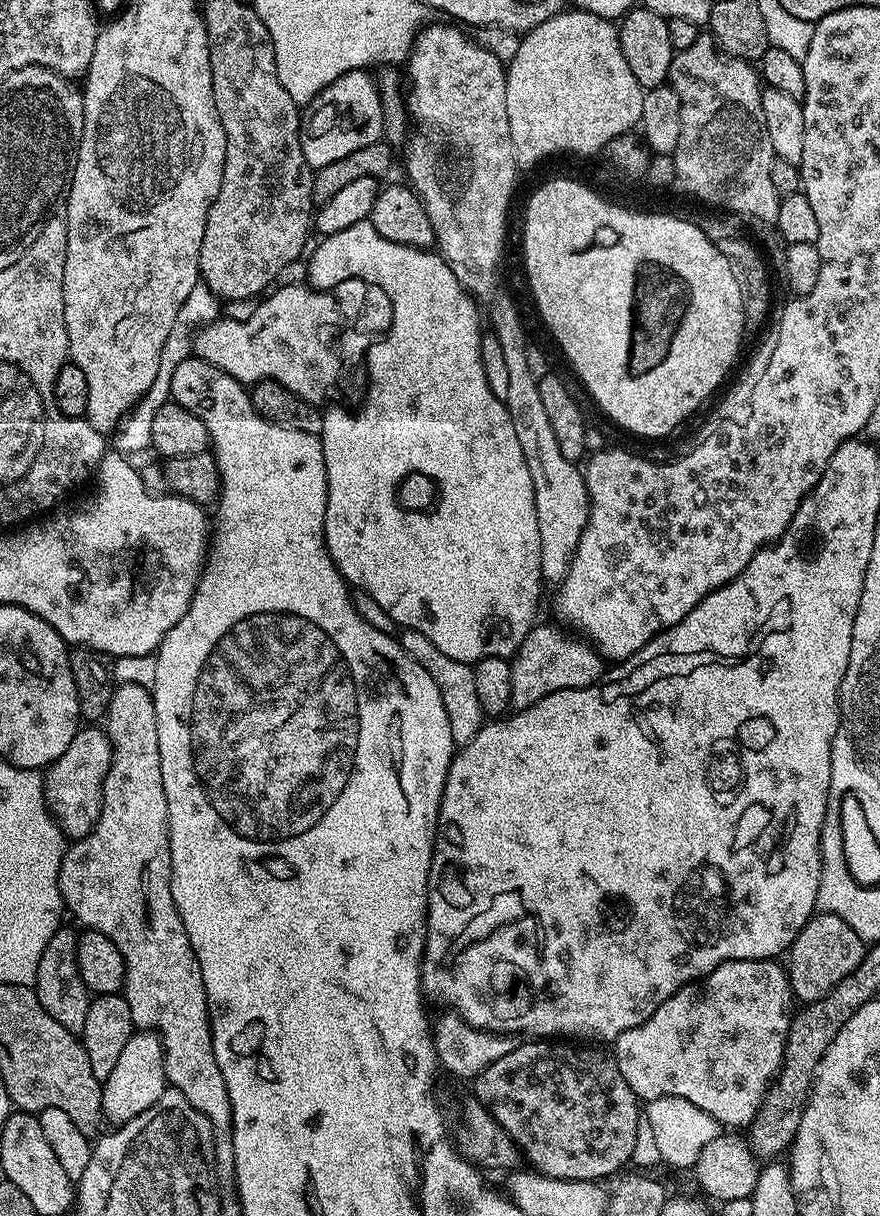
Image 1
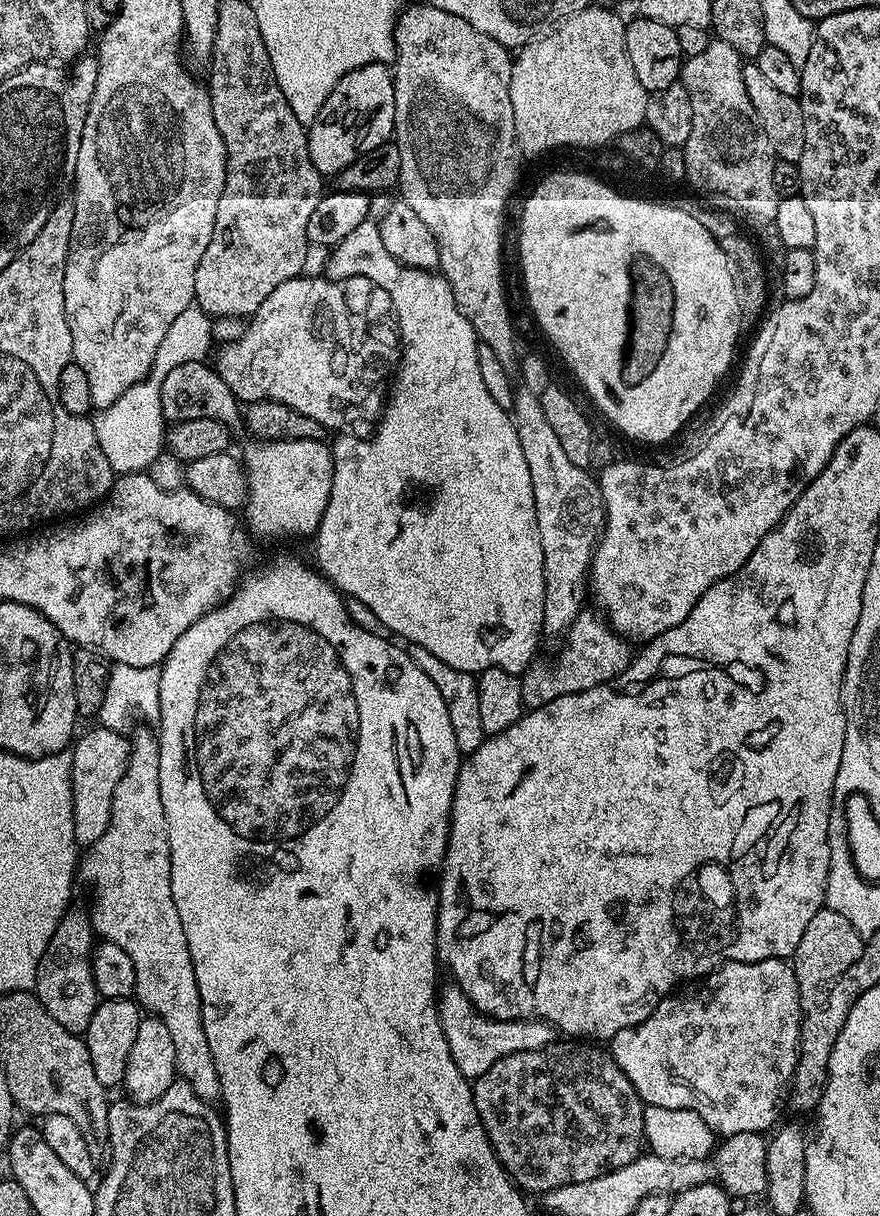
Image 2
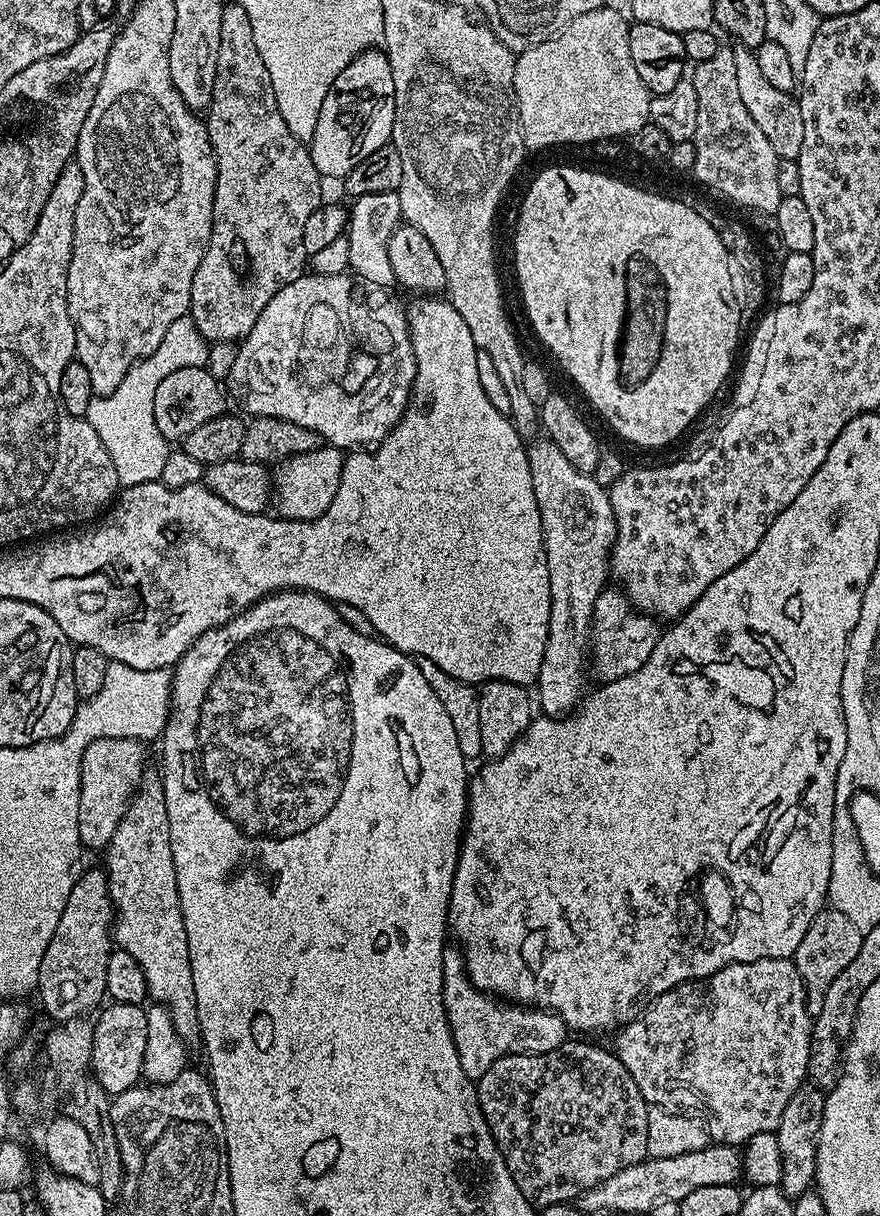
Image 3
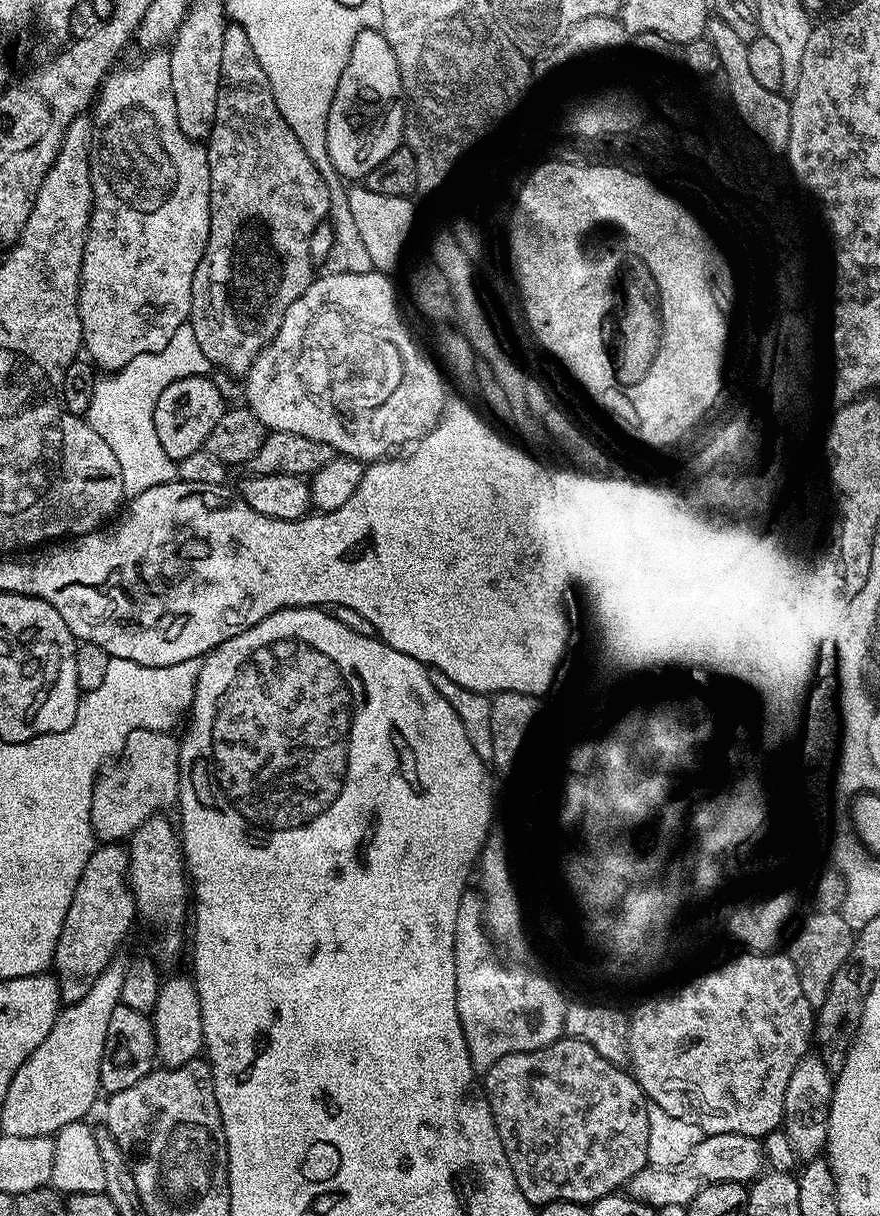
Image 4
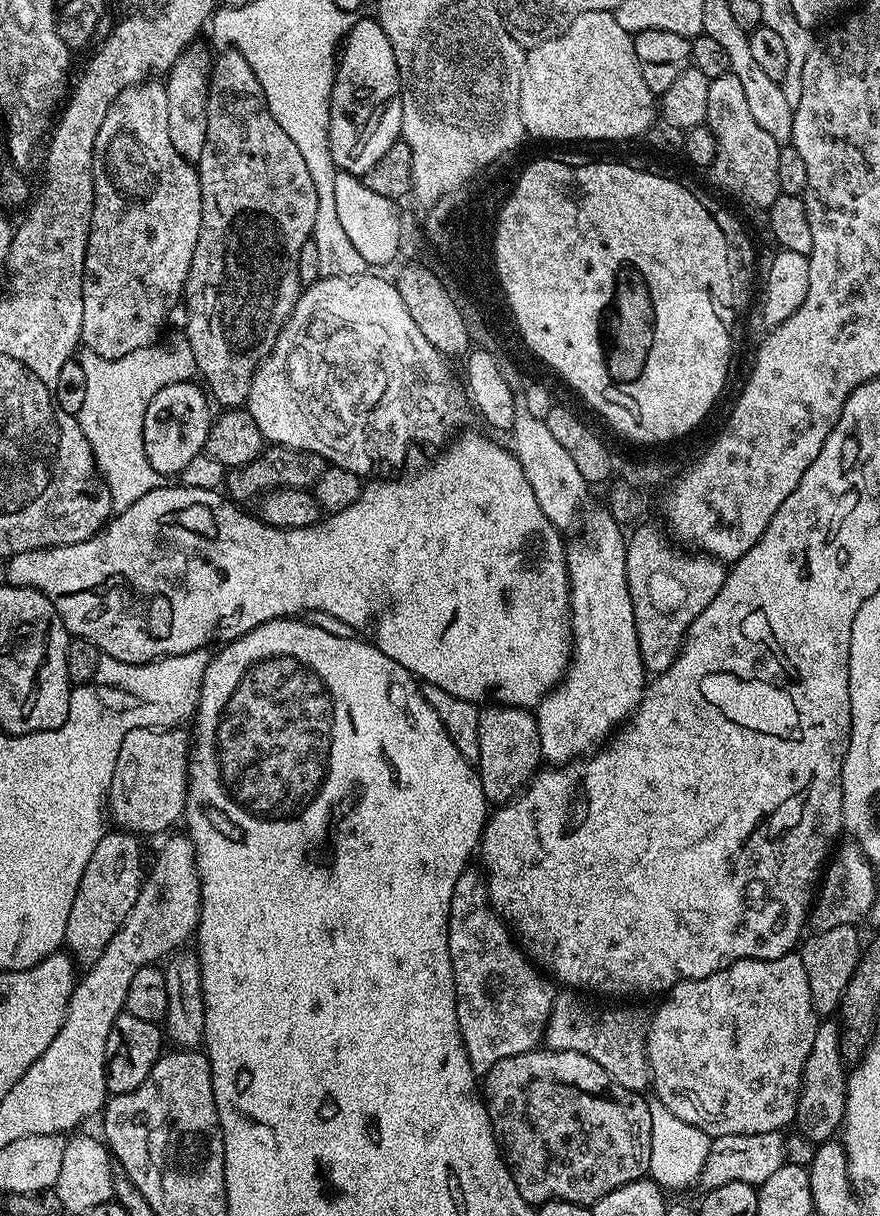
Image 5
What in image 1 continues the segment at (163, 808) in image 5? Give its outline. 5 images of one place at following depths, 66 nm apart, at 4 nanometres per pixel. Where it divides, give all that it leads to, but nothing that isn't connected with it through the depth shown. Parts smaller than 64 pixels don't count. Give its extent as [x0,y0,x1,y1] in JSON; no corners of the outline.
[43,726,112,841]

